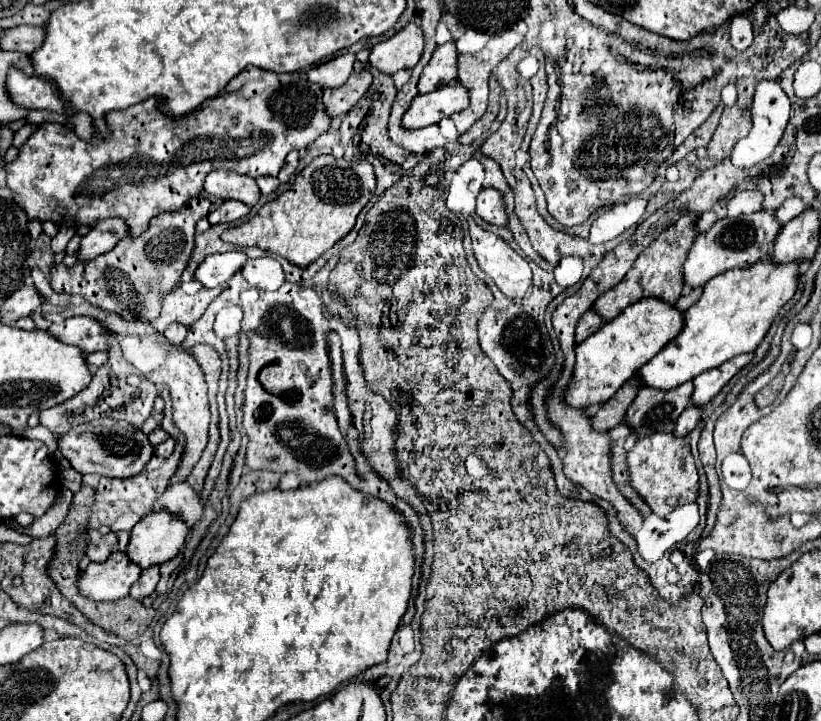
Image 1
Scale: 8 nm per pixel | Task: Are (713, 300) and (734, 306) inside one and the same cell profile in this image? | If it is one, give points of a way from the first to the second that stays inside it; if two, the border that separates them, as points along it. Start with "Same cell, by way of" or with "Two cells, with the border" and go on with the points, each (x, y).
Same cell, by way of (712, 298)

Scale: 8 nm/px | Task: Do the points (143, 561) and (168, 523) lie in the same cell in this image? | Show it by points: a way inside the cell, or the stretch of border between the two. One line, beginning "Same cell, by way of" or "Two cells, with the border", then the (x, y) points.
Same cell, by way of (151, 542)

